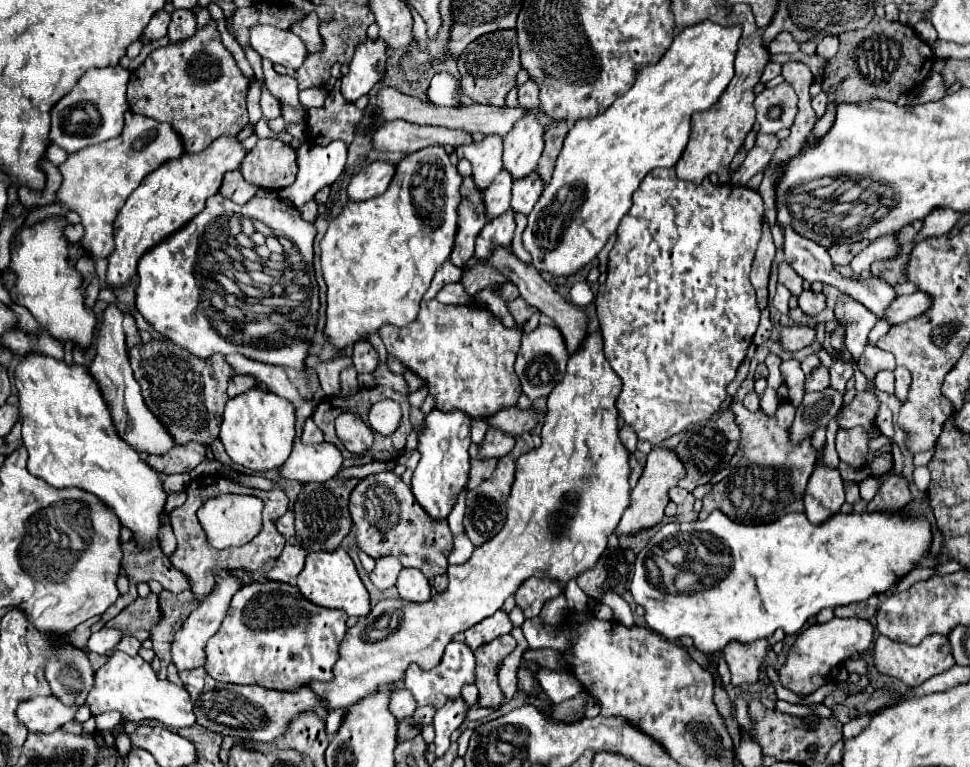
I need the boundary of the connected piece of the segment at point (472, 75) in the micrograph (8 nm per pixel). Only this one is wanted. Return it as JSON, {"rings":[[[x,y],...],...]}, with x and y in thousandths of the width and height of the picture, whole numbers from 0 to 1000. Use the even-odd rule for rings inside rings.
{"rings":[[[508,40],[496,46],[492,53],[484,56],[481,64],[471,77],[471,90],[475,95],[475,119],[496,137],[521,137],[521,124],[531,113],[531,100],[537,93],[535,64],[531,40]]]}

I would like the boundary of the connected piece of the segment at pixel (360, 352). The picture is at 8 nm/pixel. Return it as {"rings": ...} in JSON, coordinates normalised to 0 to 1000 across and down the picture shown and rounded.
{"rings":[[[380,445],[366,447],[364,452],[364,476],[368,486],[382,486],[391,473],[391,463]]]}

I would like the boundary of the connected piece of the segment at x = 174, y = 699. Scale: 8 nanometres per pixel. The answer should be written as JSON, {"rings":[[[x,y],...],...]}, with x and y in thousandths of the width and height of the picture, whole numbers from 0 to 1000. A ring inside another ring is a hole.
{"rings":[[[116,849],[112,862],[98,875],[98,896],[90,909],[90,919],[96,932],[104,932],[108,927],[123,927],[131,940],[160,937],[170,948],[180,950],[197,948],[201,943],[195,904],[172,885],[164,885],[156,867],[147,862],[143,854],[135,857],[127,849]]]}

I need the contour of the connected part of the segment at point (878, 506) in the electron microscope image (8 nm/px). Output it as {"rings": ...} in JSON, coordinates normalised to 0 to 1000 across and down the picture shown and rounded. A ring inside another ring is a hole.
{"rings":[[[914,619],[904,645],[896,653],[896,666],[929,666],[939,653],[937,630],[931,619]]]}

